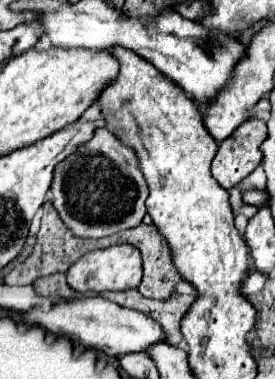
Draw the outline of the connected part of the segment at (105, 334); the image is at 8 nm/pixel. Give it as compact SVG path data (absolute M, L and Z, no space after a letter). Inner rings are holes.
M101 296L97 298L83 298L83 300L69 300L57 302L49 312L43 310L29 310L23 314L29 324L43 326L53 334L63 334L79 340L85 348L97 348L107 356L121 356L129 352L147 352L151 346L165 342L165 330L159 322L149 318L143 312L123 308L113 304Z

